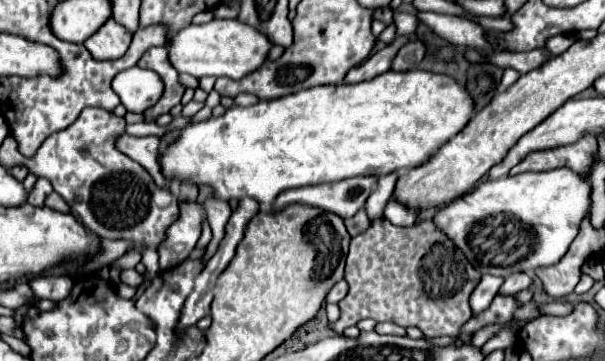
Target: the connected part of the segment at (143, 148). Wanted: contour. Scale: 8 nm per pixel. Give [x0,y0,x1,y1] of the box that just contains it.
[114,133,174,187]

